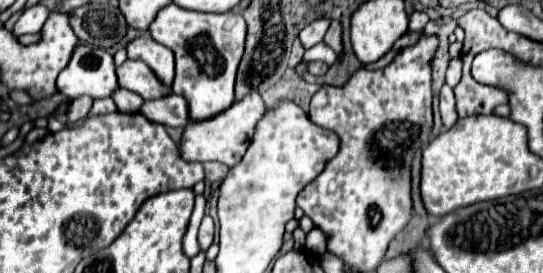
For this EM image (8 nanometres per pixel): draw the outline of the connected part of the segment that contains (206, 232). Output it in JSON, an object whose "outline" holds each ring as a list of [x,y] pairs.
{"outline":[[[206,213],[202,223],[200,223],[200,231],[198,231],[198,243],[200,243],[200,249],[202,251],[208,251],[208,247],[212,245],[212,239],[214,239],[214,221],[212,217]]]}

